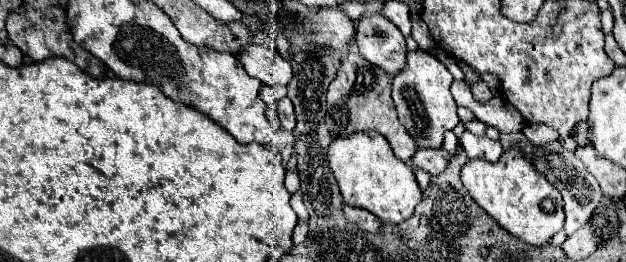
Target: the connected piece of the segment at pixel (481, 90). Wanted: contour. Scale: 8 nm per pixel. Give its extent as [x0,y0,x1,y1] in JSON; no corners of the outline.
[471,82,493,104]

